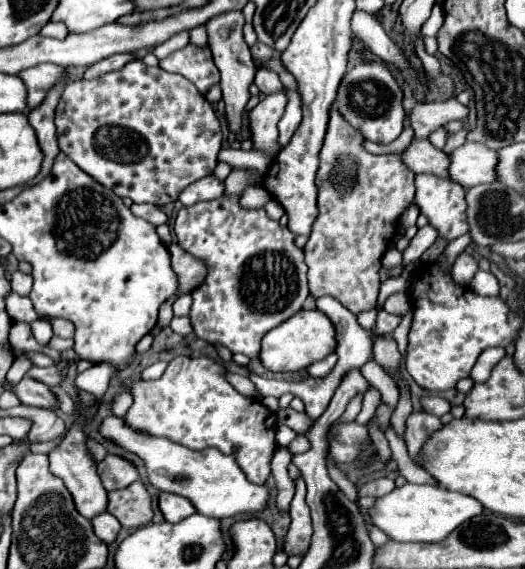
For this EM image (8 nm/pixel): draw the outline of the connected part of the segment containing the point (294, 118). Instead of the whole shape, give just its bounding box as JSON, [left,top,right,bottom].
[279,88,301,148]

